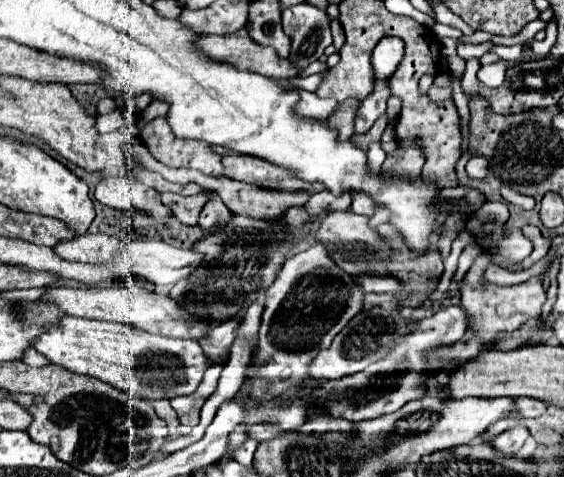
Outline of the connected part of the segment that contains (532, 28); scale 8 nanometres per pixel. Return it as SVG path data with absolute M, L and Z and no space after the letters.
M537 19L535 21L530 22L527 24L519 34L512 36L512 37L504 37L504 36L493 36L490 40L495 45L506 45L512 46L518 43L521 43L527 39L534 38L535 34L540 30L545 30L547 26L547 22L541 21Z

